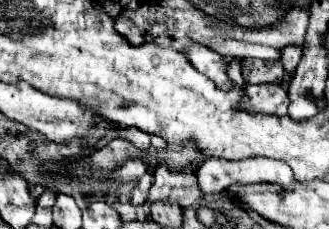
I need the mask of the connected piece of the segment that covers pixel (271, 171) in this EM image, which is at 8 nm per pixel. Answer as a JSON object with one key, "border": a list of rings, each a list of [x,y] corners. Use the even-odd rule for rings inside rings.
{"border":[[[209,158],[195,170],[195,178],[199,182],[199,190],[203,196],[217,194],[233,182],[277,182],[281,186],[289,186],[295,182],[291,168],[271,158],[249,158],[239,162],[225,158]]]}

